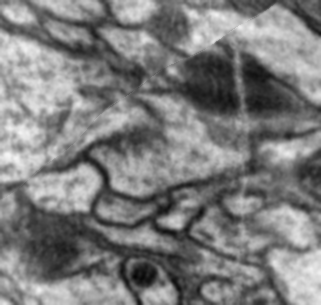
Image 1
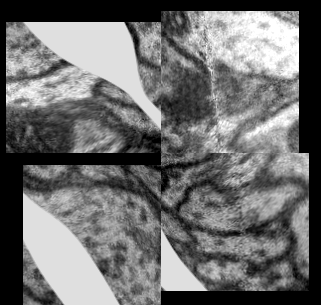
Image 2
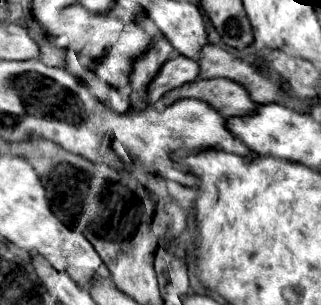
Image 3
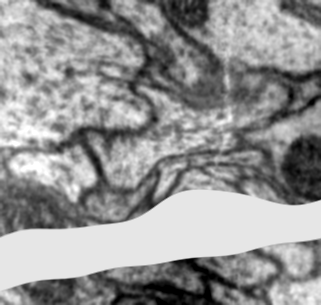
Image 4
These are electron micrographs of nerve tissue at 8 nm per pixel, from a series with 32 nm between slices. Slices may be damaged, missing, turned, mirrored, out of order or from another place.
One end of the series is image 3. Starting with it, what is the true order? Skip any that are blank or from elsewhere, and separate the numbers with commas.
3, 1, 2, 4

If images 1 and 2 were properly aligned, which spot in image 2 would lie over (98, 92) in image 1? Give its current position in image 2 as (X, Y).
(146, 239)

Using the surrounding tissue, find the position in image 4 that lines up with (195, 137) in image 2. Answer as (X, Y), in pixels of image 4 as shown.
(206, 124)

